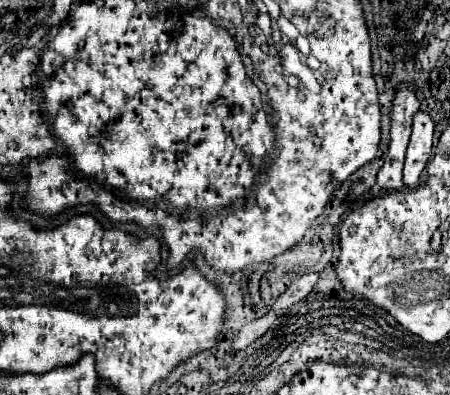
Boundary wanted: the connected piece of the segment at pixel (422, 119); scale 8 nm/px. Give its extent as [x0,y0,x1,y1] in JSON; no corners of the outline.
[403,112,433,190]

